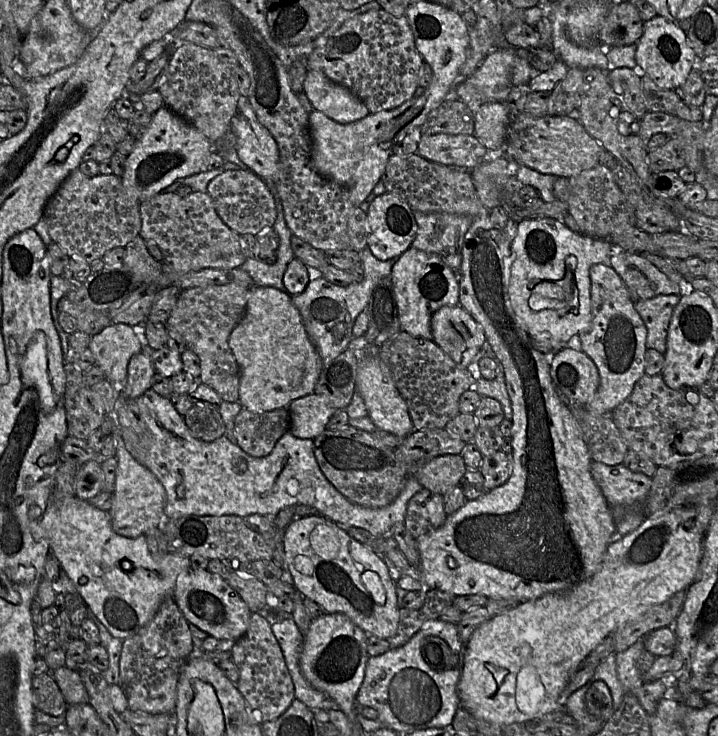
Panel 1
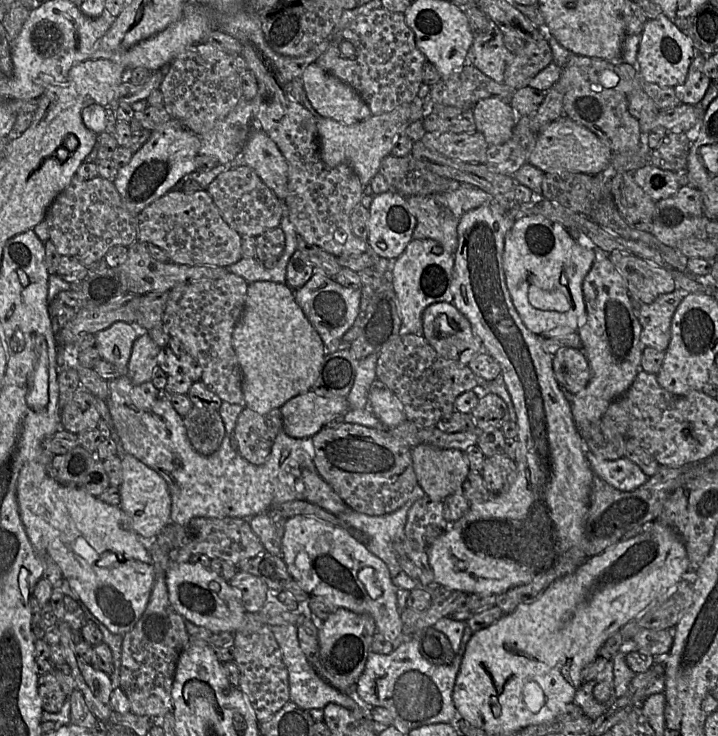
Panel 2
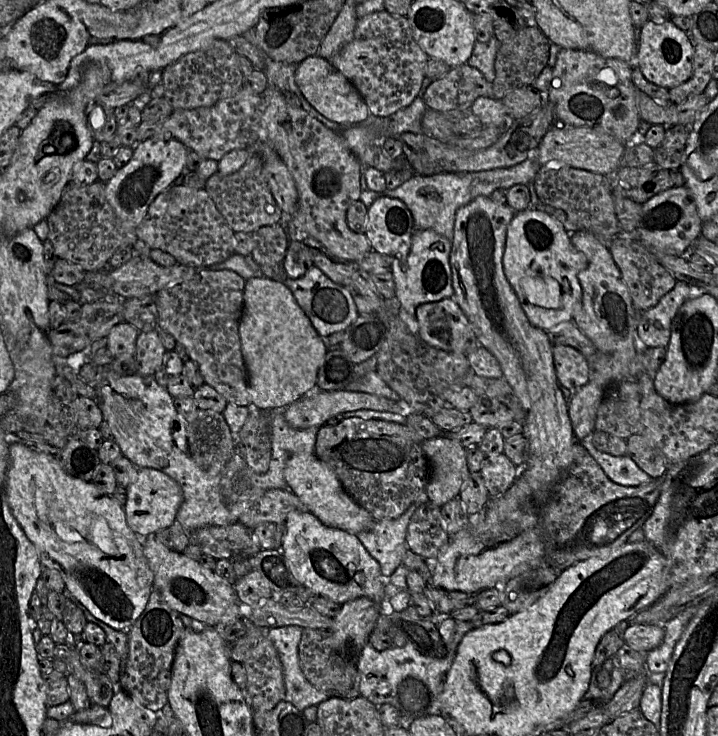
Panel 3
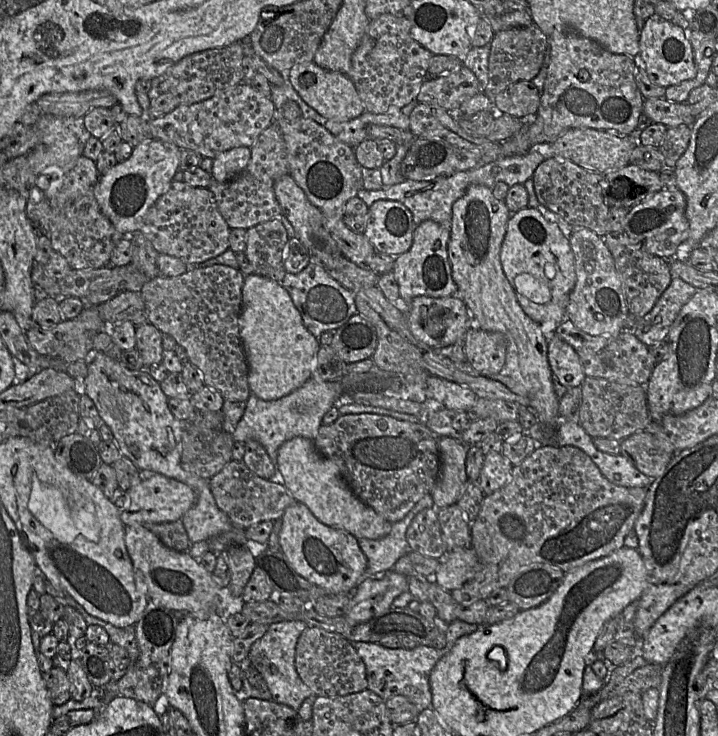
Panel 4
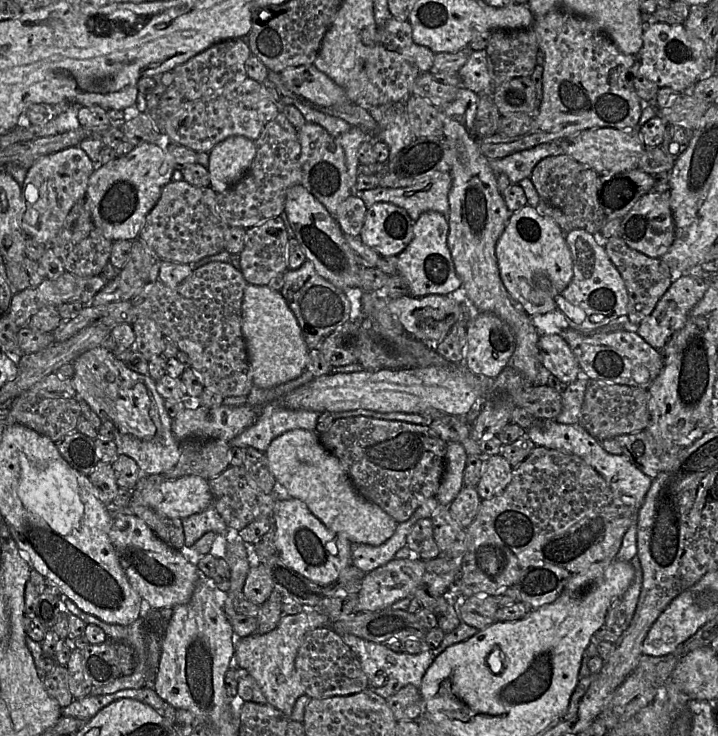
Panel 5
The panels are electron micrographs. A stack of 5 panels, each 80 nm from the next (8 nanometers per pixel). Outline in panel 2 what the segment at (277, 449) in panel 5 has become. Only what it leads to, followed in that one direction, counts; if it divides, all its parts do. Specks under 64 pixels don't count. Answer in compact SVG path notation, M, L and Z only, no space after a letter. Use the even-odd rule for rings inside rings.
M308 469L301 472L304 498L320 508L338 515L349 508L332 487L317 473Z

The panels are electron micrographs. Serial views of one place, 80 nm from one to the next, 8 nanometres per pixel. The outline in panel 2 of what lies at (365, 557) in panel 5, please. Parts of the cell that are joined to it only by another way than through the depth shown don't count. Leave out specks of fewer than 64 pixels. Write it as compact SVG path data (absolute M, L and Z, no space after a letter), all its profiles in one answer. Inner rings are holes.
M418 484L414 487L407 502L392 513L370 516L347 508L337 516L350 526L363 532L368 537L367 549L387 566L390 564L395 566L395 572L399 573L401 567L394 552L393 544L396 540L402 540L405 537L408 511L415 501L425 495L423 488Z

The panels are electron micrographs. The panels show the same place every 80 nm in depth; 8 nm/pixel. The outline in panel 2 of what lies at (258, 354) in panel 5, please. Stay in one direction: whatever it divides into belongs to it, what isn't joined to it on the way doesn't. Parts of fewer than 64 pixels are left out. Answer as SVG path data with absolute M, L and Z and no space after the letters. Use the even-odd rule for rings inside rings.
M270 281L248 284L243 313L232 333L232 345L242 371L244 404L260 414L279 409L290 399L310 391L317 380L325 356L318 333L295 301L295 290Z

